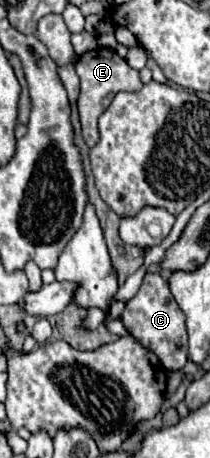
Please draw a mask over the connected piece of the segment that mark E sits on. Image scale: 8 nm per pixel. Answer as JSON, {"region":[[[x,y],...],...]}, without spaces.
{"region":[[[97,48],[97,50],[83,54],[79,58],[79,62],[75,64],[75,68],[77,68],[77,74],[81,78],[81,92],[79,92],[79,98],[77,98],[77,108],[79,108],[79,116],[81,116],[83,138],[85,138],[87,146],[93,148],[99,140],[97,118],[109,106],[113,96],[121,90],[141,90],[143,84],[139,80],[139,72],[133,70],[113,48]]]}

